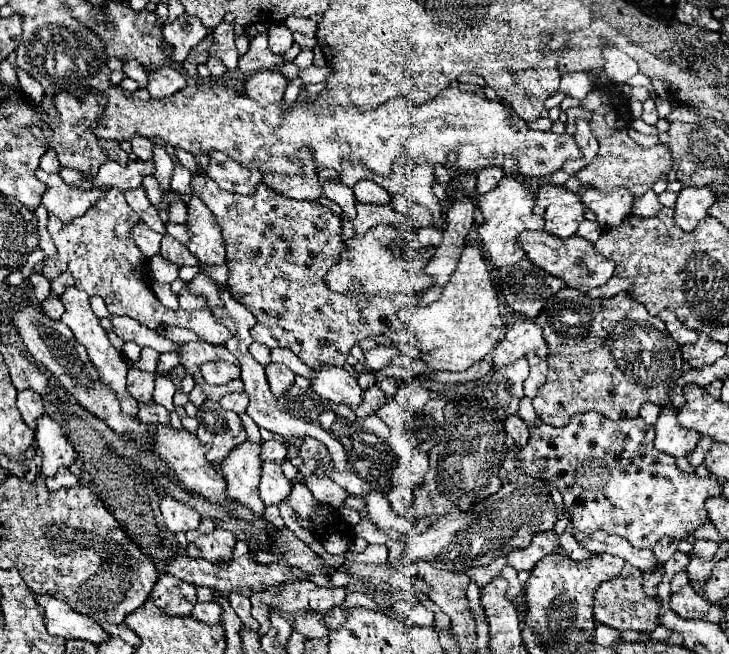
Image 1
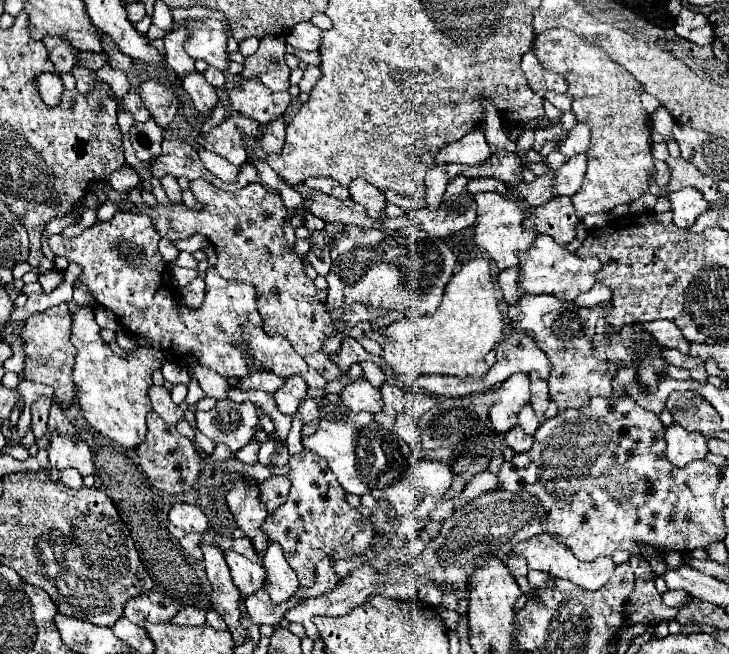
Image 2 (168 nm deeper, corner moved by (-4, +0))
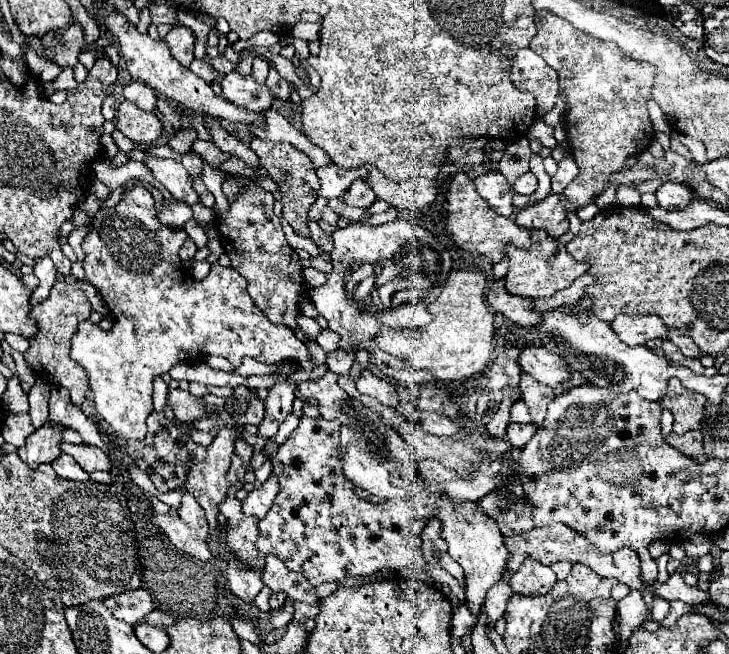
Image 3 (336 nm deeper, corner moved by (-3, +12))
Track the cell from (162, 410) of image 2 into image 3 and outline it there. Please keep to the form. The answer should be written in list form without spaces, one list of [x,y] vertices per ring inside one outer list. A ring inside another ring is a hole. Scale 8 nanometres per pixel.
[[[180,388],[168,392],[168,404],[172,406],[172,410],[180,422],[196,422],[196,420],[202,420],[204,416],[216,412],[216,410],[208,410],[200,398],[192,396],[190,392],[184,392]]]

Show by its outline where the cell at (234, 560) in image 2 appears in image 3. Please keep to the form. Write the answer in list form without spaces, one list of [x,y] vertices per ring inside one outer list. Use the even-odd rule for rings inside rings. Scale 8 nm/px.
[[[230,556],[230,560],[228,560],[228,582],[230,582],[230,590],[232,590],[232,594],[236,594],[240,600],[244,600],[244,602],[248,602],[248,604],[252,604],[254,602],[254,598],[256,598],[256,594],[262,590],[262,570],[256,570],[256,568],[252,568],[252,572],[240,572],[240,568],[236,568],[236,562],[232,560],[232,556]]]

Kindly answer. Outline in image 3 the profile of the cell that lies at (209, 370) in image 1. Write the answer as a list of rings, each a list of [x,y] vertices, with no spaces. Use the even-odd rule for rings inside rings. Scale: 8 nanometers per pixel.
[[[134,186],[130,192],[124,192],[124,200],[120,200],[114,208],[108,208],[108,210],[100,210],[94,220],[92,220],[92,228],[88,232],[88,236],[84,238],[82,242],[82,250],[86,252],[86,258],[84,258],[84,270],[86,270],[86,278],[88,282],[98,288],[98,292],[102,294],[102,298],[106,300],[112,316],[116,318],[112,330],[108,332],[108,336],[104,338],[104,344],[98,344],[96,346],[96,340],[80,340],[80,336],[74,336],[72,338],[72,356],[78,358],[78,362],[86,368],[88,376],[90,376],[90,388],[94,392],[94,404],[96,404],[96,412],[116,430],[120,432],[124,438],[144,438],[146,436],[146,418],[148,414],[154,410],[154,404],[152,404],[152,382],[154,382],[154,376],[160,376],[164,372],[168,372],[174,364],[178,362],[184,362],[184,360],[198,360],[198,358],[204,358],[204,356],[224,356],[226,360],[230,360],[230,364],[236,368],[240,366],[242,358],[244,356],[250,356],[258,362],[266,362],[266,364],[282,364],[282,362],[302,362],[302,360],[310,360],[310,354],[304,346],[304,342],[300,342],[294,332],[286,326],[276,326],[276,324],[270,324],[266,320],[266,316],[256,308],[256,304],[252,302],[252,298],[248,296],[246,292],[246,280],[238,274],[238,272],[231,267],[224,267],[219,263],[215,263],[211,266],[210,274],[202,280],[202,282],[194,282],[188,272],[184,274],[182,268],[182,262],[178,258],[178,250],[182,248],[182,244],[186,242],[188,234],[186,230],[174,230],[174,228],[168,228],[168,226],[162,226],[156,218],[156,208],[154,208],[154,198],[152,194],[148,192],[148,188],[144,186]]]

